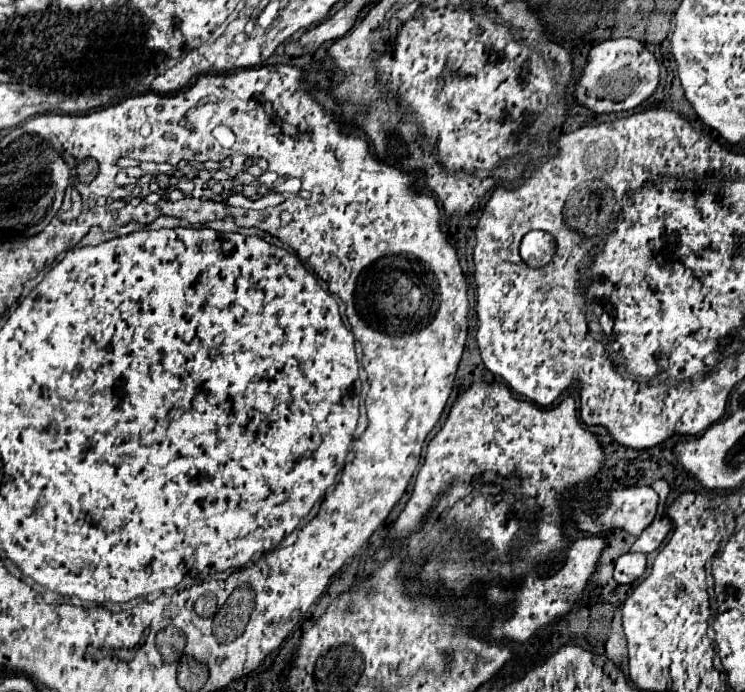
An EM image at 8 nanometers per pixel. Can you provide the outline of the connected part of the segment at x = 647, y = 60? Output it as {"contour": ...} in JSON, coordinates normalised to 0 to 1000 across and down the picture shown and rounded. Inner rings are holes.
{"contour":[[[817,56],[804,62],[791,77],[791,91],[783,100],[777,126],[785,129],[788,143],[783,146],[801,163],[847,160],[868,146],[885,123],[885,91],[855,56]]]}

